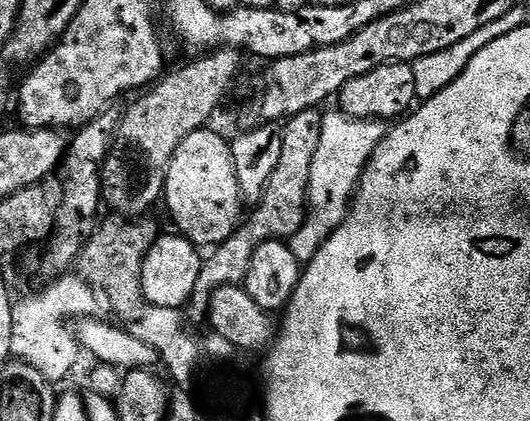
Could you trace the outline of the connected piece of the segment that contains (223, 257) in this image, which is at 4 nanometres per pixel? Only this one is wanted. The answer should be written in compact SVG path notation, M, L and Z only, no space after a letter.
M308 108L288 117L284 121L283 127L285 133L283 134L283 151L279 157L279 166L275 166L274 172L271 173L271 182L267 182L267 190L261 196L260 202L252 209L253 213L250 216L248 213L247 222L242 223L237 231L231 234L229 240L216 245L212 249L213 257L210 260L208 257L202 263L199 270L199 282L195 282L193 296L187 305L187 316L190 321L204 321L208 317L211 296L215 294L215 290L219 290L219 286L241 284L247 278L247 274L251 270L251 260L255 258L255 250L259 250L259 246L263 246L263 242L268 240L288 241L296 236L305 224L305 213L309 202L309 183L311 182L311 162L315 162L315 150L319 150L319 138L323 134L323 116L317 108Z

